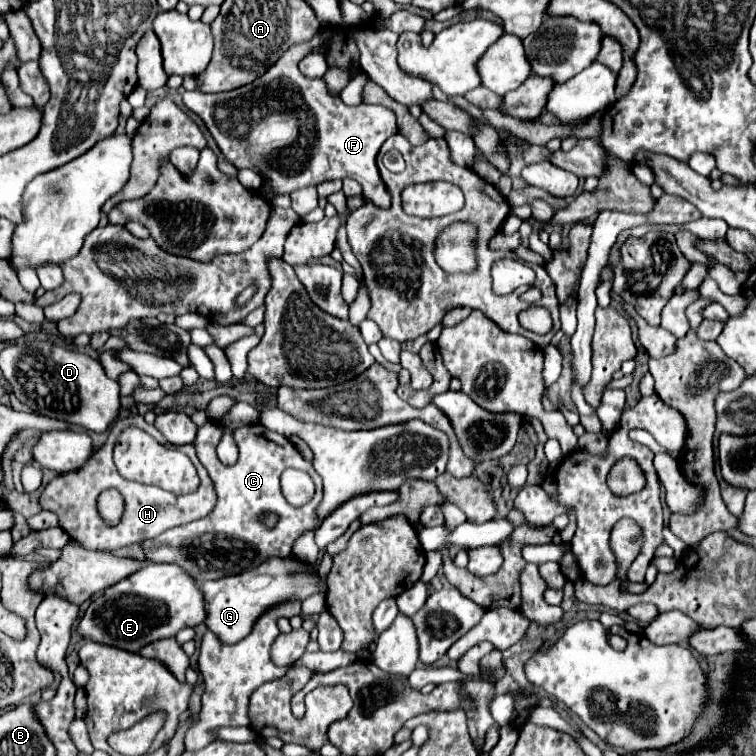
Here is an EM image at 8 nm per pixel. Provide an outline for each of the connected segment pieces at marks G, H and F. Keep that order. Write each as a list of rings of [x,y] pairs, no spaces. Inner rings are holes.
[[[271,558],[255,570],[241,572],[237,576],[227,576],[213,582],[203,582],[201,592],[205,600],[205,626],[211,630],[223,644],[235,644],[247,636],[255,620],[273,604],[285,600],[305,600],[307,596],[319,592],[317,588],[319,574],[305,564],[287,558]]]
[[[141,416],[117,420],[113,424],[113,428],[109,430],[107,442],[93,454],[93,458],[87,462],[87,466],[81,472],[71,472],[71,474],[65,474],[65,476],[57,476],[41,492],[41,498],[39,498],[41,508],[57,514],[59,526],[69,534],[69,540],[81,544],[83,548],[93,548],[97,552],[107,552],[107,550],[115,550],[115,548],[121,548],[121,546],[127,546],[127,544],[135,544],[135,542],[141,542],[141,540],[147,540],[147,538],[155,538],[161,532],[173,528],[173,526],[181,526],[185,522],[199,520],[199,518],[207,516],[213,510],[213,506],[215,506],[217,496],[215,496],[215,490],[213,490],[213,482],[211,482],[207,470],[197,460],[193,444],[179,446],[177,450],[185,452],[191,458],[191,462],[195,464],[195,468],[197,468],[197,474],[201,478],[201,484],[199,484],[197,492],[191,492],[187,496],[177,496],[177,494],[165,492],[165,490],[161,490],[157,486],[145,486],[145,484],[137,484],[137,482],[125,480],[117,472],[117,468],[113,464],[113,448],[117,444],[117,436],[129,426],[137,426],[141,430],[145,430],[147,434],[151,434],[163,446],[169,446],[169,442],[163,438],[163,434],[155,426],[145,424],[145,420]],[[107,488],[117,488],[123,494],[123,500],[125,500],[123,516],[121,516],[119,524],[115,524],[115,526],[109,526],[101,518],[101,514],[97,512],[97,506],[95,506],[97,496],[103,490],[107,490]]]
[[[321,27],[317,34],[305,42],[291,46],[261,78],[257,78],[253,84],[245,84],[241,88],[219,92],[219,94],[205,94],[201,90],[185,92],[183,102],[189,110],[193,110],[197,116],[203,118],[205,126],[209,128],[211,136],[219,144],[221,152],[227,156],[231,164],[237,168],[253,168],[259,170],[261,176],[269,182],[269,188],[261,188],[261,196],[267,200],[273,200],[281,194],[291,194],[305,186],[317,186],[325,180],[335,178],[353,178],[363,186],[363,196],[369,198],[379,208],[391,208],[391,194],[385,186],[385,182],[379,176],[379,168],[375,164],[377,152],[381,144],[397,132],[397,118],[395,112],[385,106],[375,104],[359,104],[359,106],[345,106],[339,96],[333,96],[327,92],[327,86],[321,78],[309,80],[305,78],[297,64],[315,48],[325,44],[329,40],[331,32],[326,27]]]

